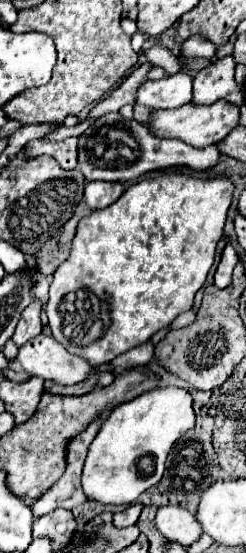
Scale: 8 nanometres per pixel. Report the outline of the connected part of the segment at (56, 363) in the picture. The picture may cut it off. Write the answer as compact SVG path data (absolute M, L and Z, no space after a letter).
M40 334L18 348L16 362L30 374L58 384L76 384L88 378L90 364L62 348L52 336Z

